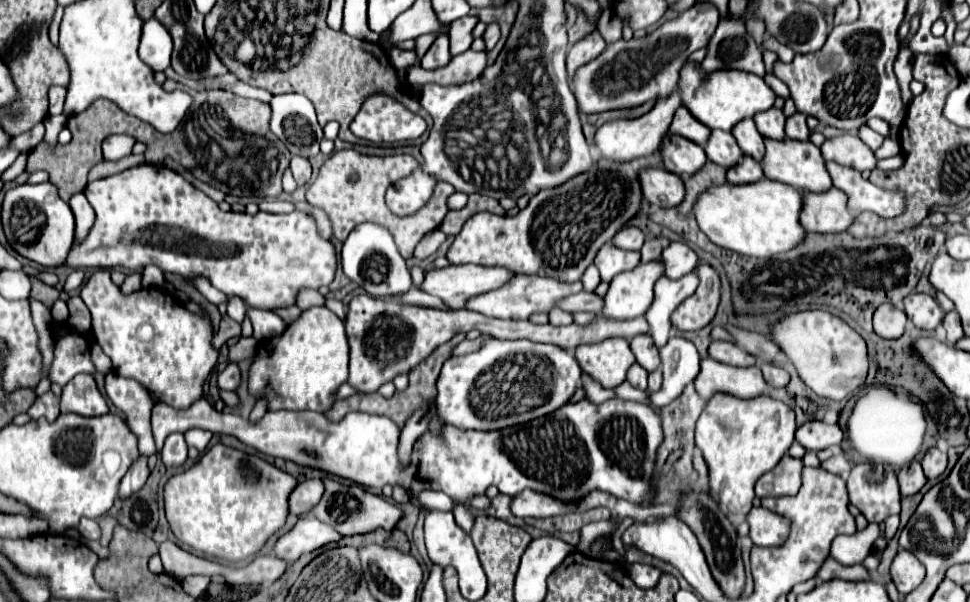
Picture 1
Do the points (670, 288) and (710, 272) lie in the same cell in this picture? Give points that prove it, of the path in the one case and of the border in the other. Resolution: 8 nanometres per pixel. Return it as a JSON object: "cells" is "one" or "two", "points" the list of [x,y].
{"cells":"two","points":[[671,316],[679,308],[680,303],[684,299],[691,297],[698,288],[700,280],[697,276],[697,268]]}

